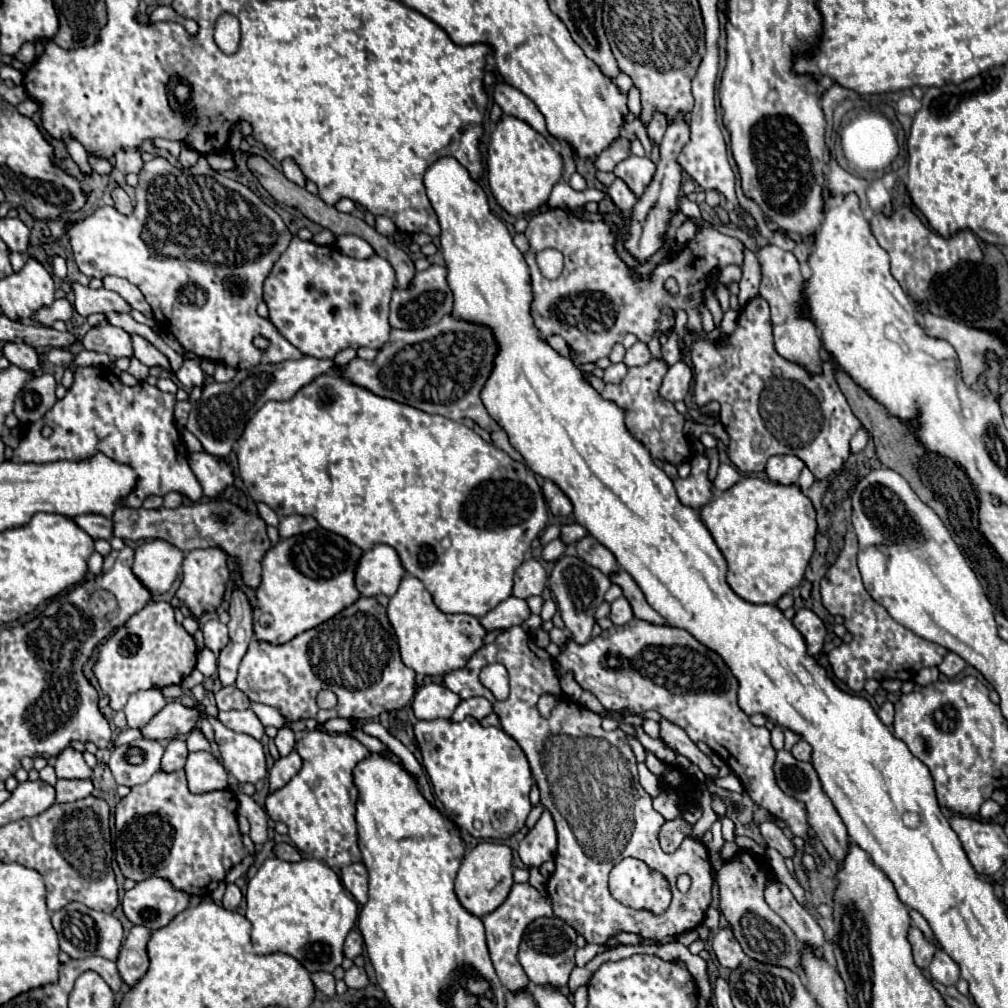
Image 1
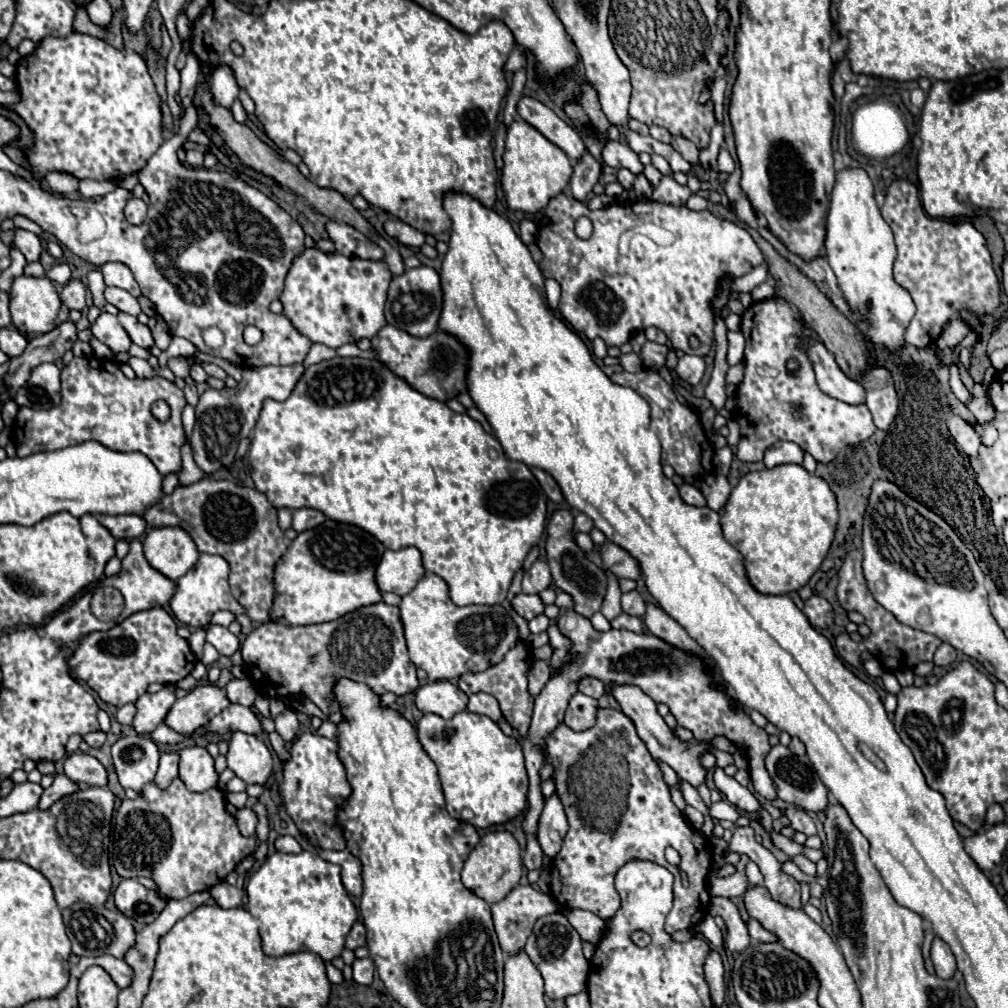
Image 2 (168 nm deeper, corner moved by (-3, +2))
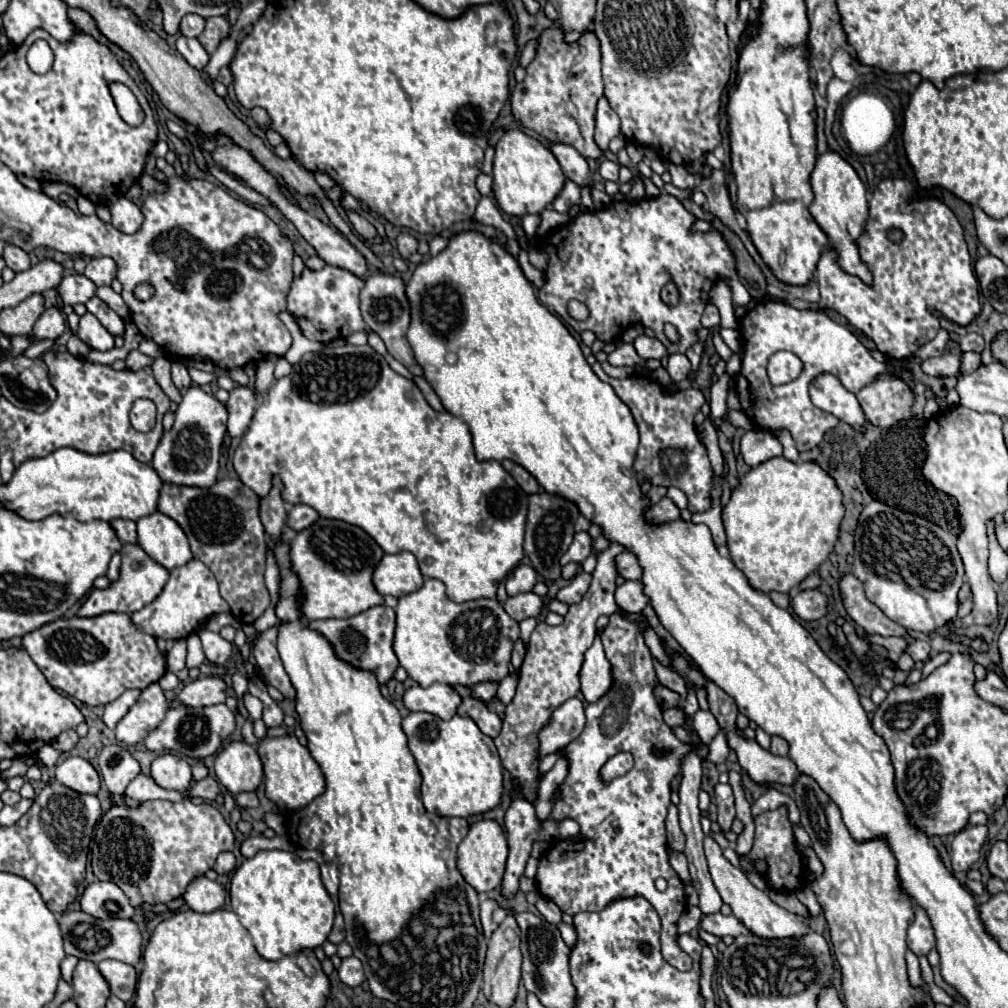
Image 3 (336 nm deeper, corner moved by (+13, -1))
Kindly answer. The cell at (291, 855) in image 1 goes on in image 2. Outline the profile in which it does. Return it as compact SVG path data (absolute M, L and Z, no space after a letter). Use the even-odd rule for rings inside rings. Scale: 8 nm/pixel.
M290 835L278 837L278 839L274 841L274 847L276 847L276 851L282 851L282 853L300 853L300 851L302 851L300 843L298 843L294 837L290 837Z

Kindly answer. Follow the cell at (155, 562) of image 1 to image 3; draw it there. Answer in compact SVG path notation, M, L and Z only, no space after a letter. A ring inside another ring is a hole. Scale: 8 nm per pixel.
M154 512L138 522L138 546L166 570L184 566L190 558L188 538L182 528L168 516Z

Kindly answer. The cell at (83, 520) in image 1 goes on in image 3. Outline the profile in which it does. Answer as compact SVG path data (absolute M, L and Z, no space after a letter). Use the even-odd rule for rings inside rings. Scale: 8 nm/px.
M110 520L110 526L120 542L136 542L136 524L132 520Z

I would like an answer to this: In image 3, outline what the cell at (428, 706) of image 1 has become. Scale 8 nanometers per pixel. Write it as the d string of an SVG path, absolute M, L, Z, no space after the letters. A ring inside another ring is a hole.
M432 684L428 688L422 686L412 686L404 692L404 706L410 712L428 712L434 714L442 720L450 720L456 714L456 708L460 704L460 696L458 692L448 686L448 684Z

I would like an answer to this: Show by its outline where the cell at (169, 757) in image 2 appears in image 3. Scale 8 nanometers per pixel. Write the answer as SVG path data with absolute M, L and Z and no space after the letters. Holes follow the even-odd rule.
M138 774L138 776L130 782L130 786L126 788L126 796L134 798L134 800L138 800L138 802L148 802L148 800L164 800L164 798L168 798L168 800L172 802L182 801L184 798L192 800L194 804L201 804L204 802L202 798L190 796L189 791L168 792L168 790L160 788L160 786L154 782L154 778L152 778L150 774Z

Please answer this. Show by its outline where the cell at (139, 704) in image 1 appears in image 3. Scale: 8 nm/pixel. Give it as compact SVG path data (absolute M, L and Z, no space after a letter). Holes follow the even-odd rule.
M150 684L142 690L136 704L128 710L128 714L116 726L116 738L126 746L138 744L144 736L160 724L160 720L168 712L168 700L160 688L160 684Z

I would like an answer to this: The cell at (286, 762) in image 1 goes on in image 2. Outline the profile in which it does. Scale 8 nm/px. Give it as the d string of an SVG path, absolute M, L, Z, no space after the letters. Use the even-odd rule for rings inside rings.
M276 731L268 733L268 737L270 737L270 743L272 743L272 747L274 747L276 755L280 757L280 761L286 761L286 759L288 759L288 749L286 749L284 739L282 739L282 737L280 737Z

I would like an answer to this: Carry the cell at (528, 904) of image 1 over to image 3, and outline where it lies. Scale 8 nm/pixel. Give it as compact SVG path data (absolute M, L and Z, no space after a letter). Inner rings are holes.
M482 898L480 902L480 920L482 920L482 928L484 928L484 936L490 938L492 932L502 924L502 920L508 916L508 914L514 914L512 910L500 906L496 900L492 898Z

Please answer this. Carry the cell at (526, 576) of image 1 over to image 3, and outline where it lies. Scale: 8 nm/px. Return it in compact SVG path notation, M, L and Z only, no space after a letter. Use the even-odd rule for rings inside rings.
M520 564L516 566L510 574L508 574L508 580L506 580L506 592L508 596L514 596L514 594L520 594L520 592L530 592L536 584L536 572L532 566L526 566L526 564Z

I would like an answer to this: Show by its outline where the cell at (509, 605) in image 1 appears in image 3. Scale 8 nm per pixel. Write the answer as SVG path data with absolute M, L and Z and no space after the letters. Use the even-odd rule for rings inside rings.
M526 592L526 594L516 594L516 596L510 596L504 604L504 610L508 612L508 616L512 616L512 620L520 622L524 618L530 618L530 616L538 616L544 602L540 596L536 596L534 592Z

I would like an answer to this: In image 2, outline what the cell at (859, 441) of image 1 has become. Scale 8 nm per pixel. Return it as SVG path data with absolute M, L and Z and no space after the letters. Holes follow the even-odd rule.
M884 385L880 389L868 391L866 405L874 417L874 425L878 429L888 429L898 413L898 395L894 385Z

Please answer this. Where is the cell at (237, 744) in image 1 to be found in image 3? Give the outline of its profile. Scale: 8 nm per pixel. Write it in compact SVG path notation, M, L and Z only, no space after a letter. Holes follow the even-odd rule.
M230 740L222 746L216 754L214 772L220 784L224 784L234 796L238 792L256 790L264 776L256 748L244 740Z

